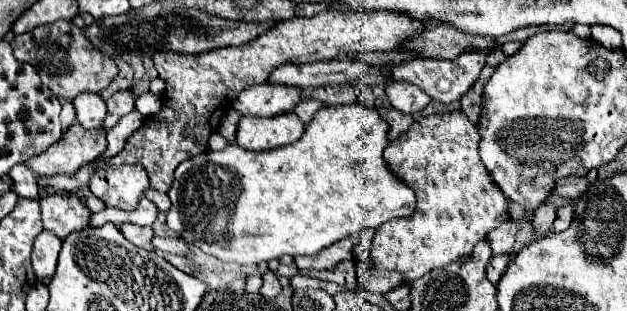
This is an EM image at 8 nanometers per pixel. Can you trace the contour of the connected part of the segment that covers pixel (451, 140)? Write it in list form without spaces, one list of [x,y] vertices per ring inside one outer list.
[[[456,110],[416,120],[406,130],[406,138],[396,138],[384,148],[384,162],[388,170],[392,170],[392,174],[396,174],[406,186],[414,190],[418,202],[412,216],[386,222],[378,228],[370,252],[372,268],[368,268],[366,262],[358,262],[358,282],[366,292],[386,294],[404,282],[418,280],[424,274],[446,266],[448,262],[456,262],[458,258],[468,256],[476,242],[486,240],[490,230],[498,228],[502,222],[508,220],[508,200],[486,172],[478,156],[478,142],[478,126],[472,124],[462,110]]]

